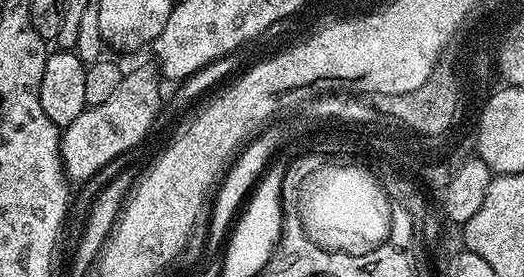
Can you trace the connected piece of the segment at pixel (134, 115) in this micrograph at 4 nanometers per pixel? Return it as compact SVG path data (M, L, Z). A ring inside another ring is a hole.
M155 67L125 71L118 90L114 90L114 95L107 102L85 108L82 114L78 114L78 118L74 118L74 122L70 122L68 128L61 131L60 160L64 163L64 175L69 181L88 180L91 176L98 175L107 164L114 163L119 156L126 155L131 148L138 147L147 138L148 131L160 112L160 84L162 85L162 80Z

